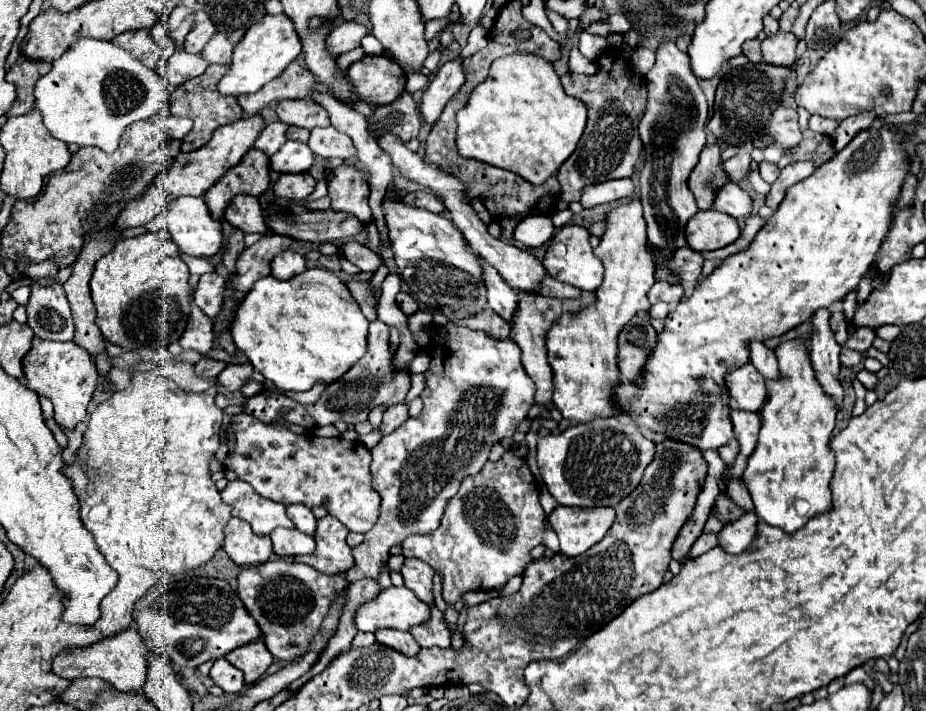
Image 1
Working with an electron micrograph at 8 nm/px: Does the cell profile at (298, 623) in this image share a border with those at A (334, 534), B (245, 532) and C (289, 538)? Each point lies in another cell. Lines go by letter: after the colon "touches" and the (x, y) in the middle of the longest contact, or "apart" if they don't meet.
A: touches (315, 568)
B: touches (256, 564)
C: touches (282, 557)

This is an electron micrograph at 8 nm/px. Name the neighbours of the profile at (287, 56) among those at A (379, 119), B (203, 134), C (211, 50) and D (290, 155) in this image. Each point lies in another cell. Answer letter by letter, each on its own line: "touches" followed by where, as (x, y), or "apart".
A: apart
B: touches (219, 81)
C: touches (232, 55)
D: apart

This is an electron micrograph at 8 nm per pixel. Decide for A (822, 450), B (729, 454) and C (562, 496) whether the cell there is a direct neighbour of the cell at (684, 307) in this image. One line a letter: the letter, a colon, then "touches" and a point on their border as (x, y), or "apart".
A: touches (818, 310)
B: touches (725, 443)
C: touches (630, 419)

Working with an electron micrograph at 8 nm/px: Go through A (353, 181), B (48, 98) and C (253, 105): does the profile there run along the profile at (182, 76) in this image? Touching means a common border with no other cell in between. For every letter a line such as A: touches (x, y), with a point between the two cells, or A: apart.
A: apart
B: touches (166, 83)
C: apart

